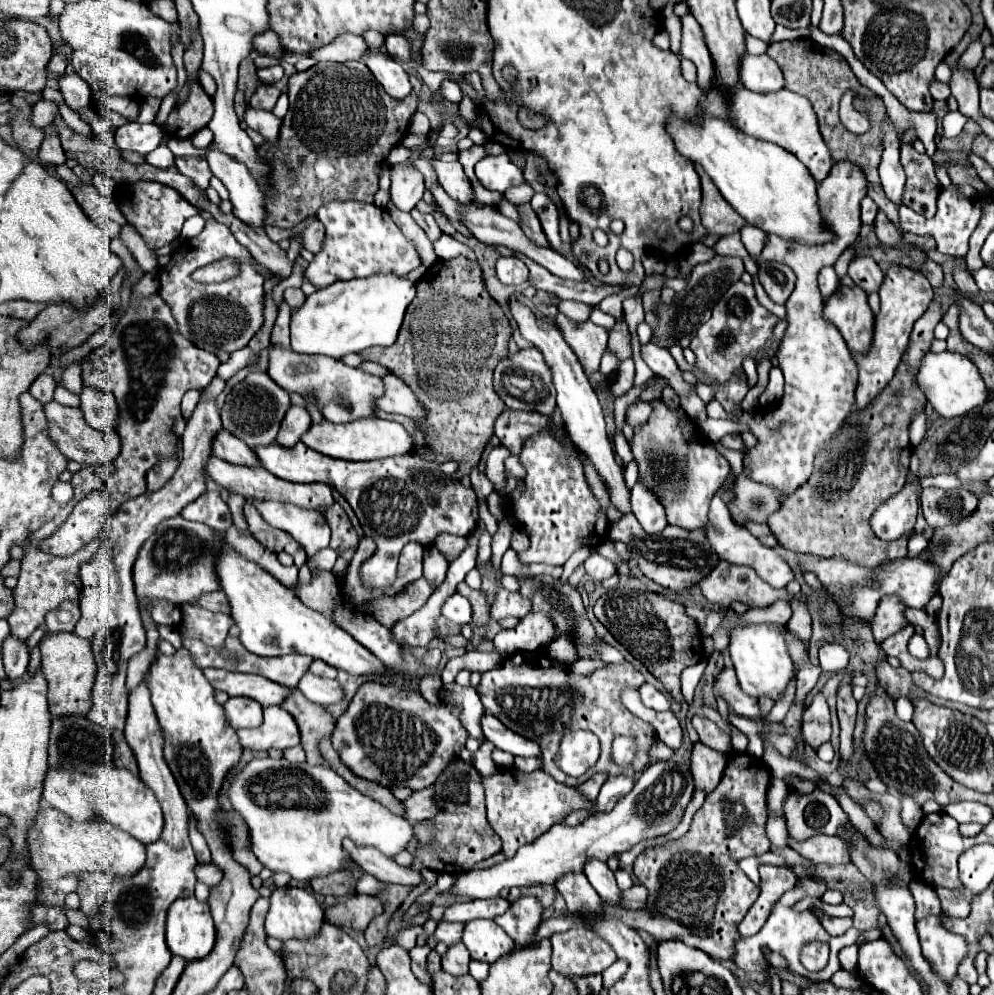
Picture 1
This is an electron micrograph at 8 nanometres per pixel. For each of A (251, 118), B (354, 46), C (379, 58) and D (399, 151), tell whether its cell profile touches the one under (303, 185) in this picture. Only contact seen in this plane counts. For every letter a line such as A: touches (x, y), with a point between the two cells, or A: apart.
A: touches (276, 140)
B: touches (339, 61)
C: touches (383, 85)
D: touches (390, 150)

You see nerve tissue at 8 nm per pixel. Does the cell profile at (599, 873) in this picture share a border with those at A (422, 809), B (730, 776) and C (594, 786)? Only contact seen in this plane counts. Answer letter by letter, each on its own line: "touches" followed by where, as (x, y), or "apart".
A: apart
B: touches (613, 906)
C: apart

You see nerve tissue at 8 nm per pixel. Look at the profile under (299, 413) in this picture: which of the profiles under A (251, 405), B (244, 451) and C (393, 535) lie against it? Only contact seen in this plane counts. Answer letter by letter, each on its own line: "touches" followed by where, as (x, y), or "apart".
A: touches (280, 423)
B: apart
C: touches (284, 446)

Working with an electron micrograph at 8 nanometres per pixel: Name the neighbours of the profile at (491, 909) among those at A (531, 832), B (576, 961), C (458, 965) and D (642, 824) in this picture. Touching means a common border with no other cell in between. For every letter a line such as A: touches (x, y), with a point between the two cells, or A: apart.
A: apart
B: apart
C: apart
D: touches (482, 898)

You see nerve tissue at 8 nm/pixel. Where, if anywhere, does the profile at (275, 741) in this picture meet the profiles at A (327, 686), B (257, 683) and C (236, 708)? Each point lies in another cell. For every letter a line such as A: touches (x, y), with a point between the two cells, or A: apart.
A: apart
B: touches (271, 705)
C: touches (256, 726)

